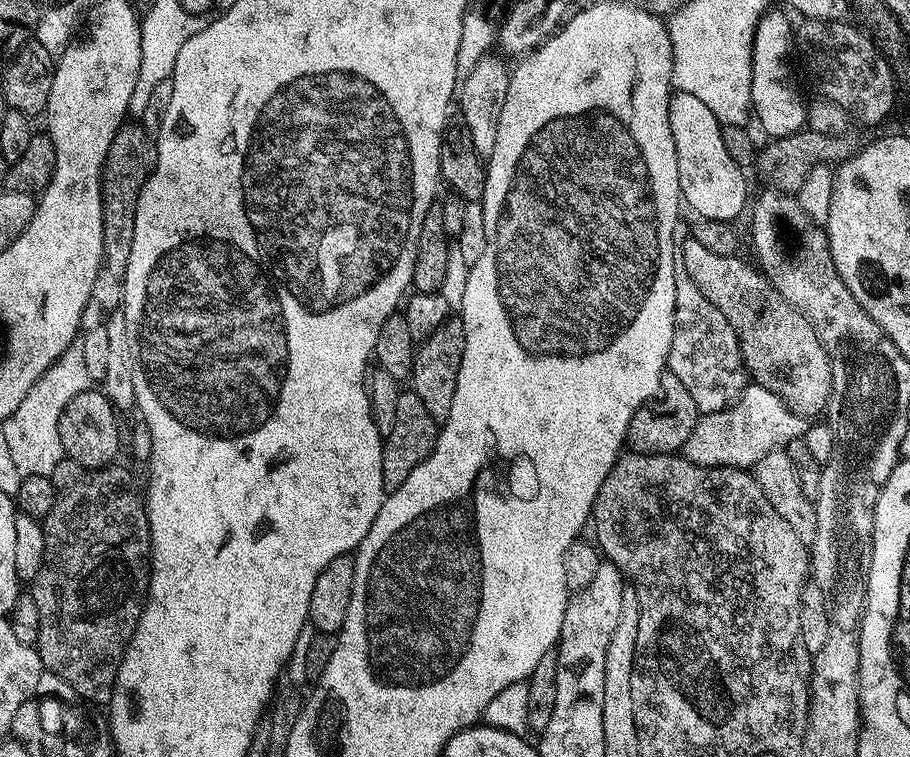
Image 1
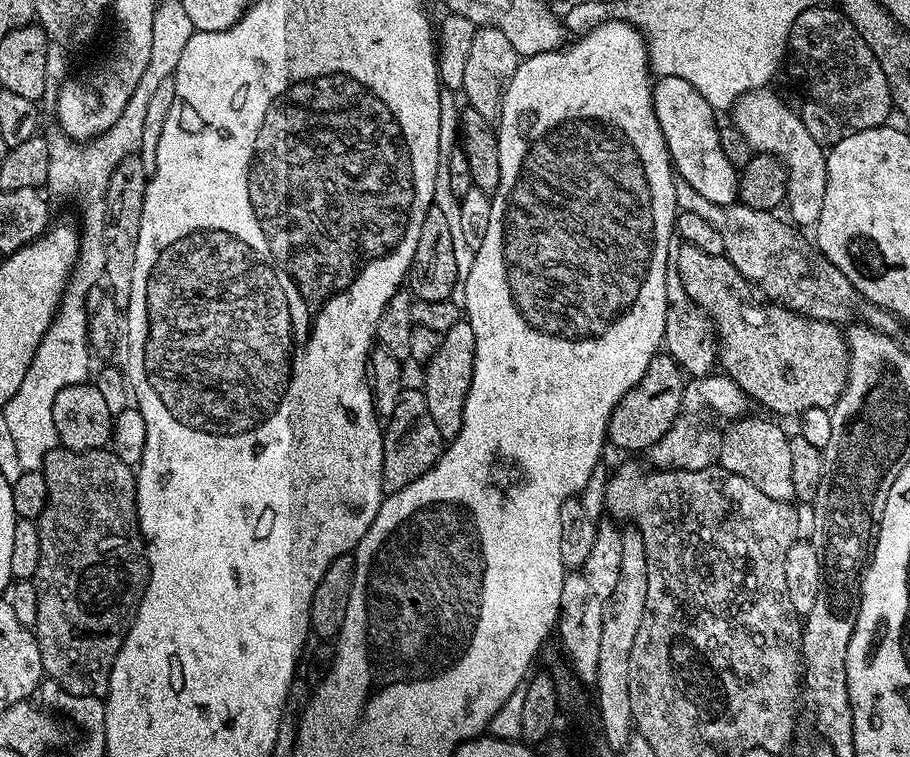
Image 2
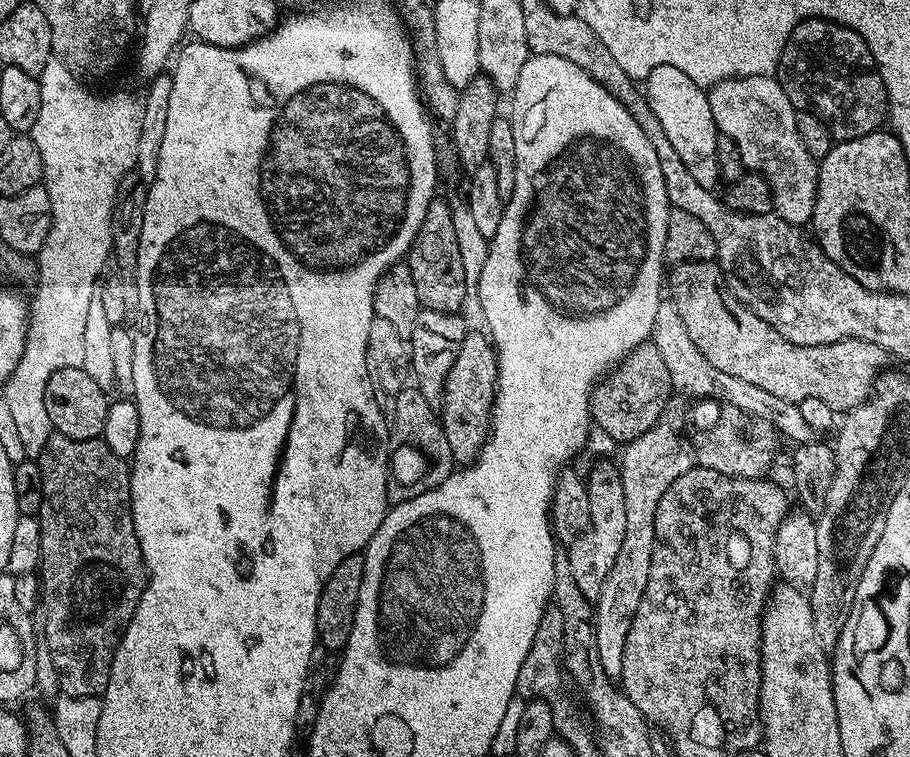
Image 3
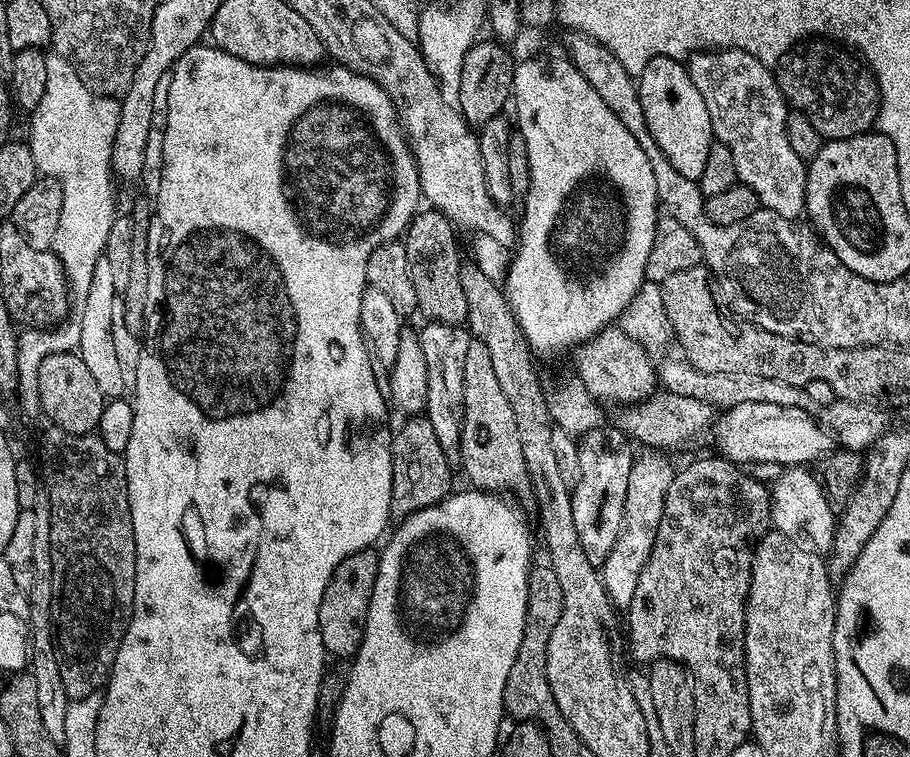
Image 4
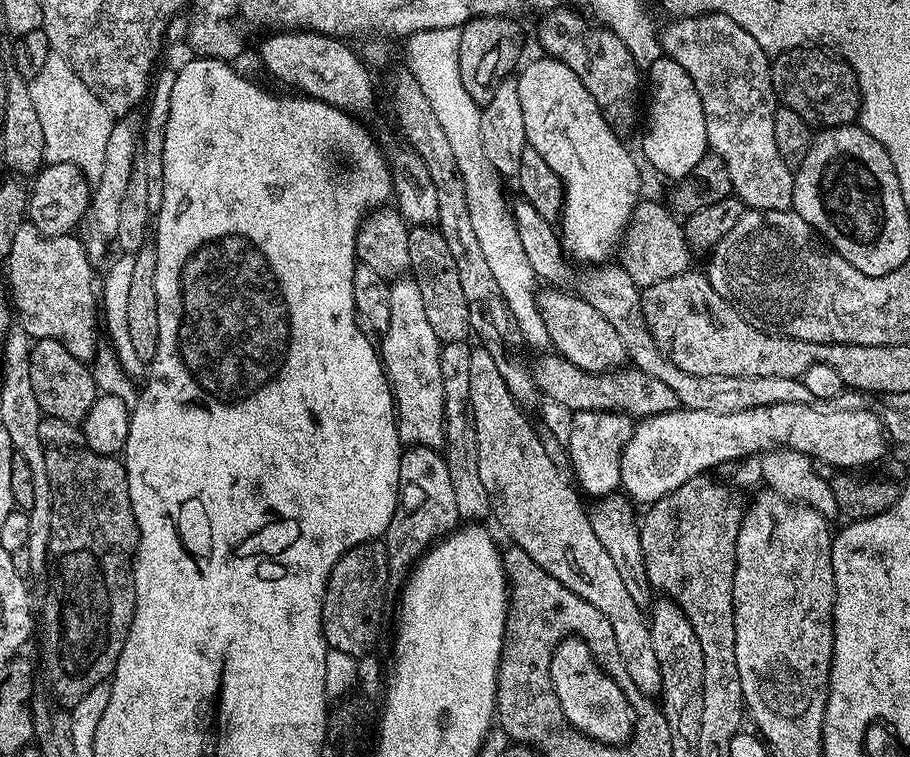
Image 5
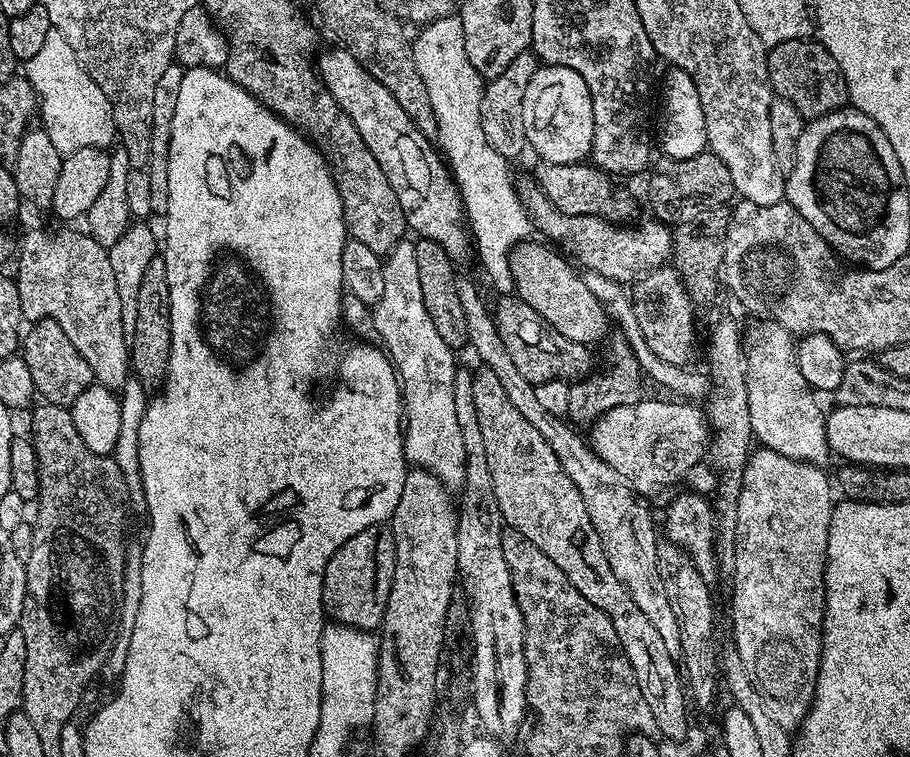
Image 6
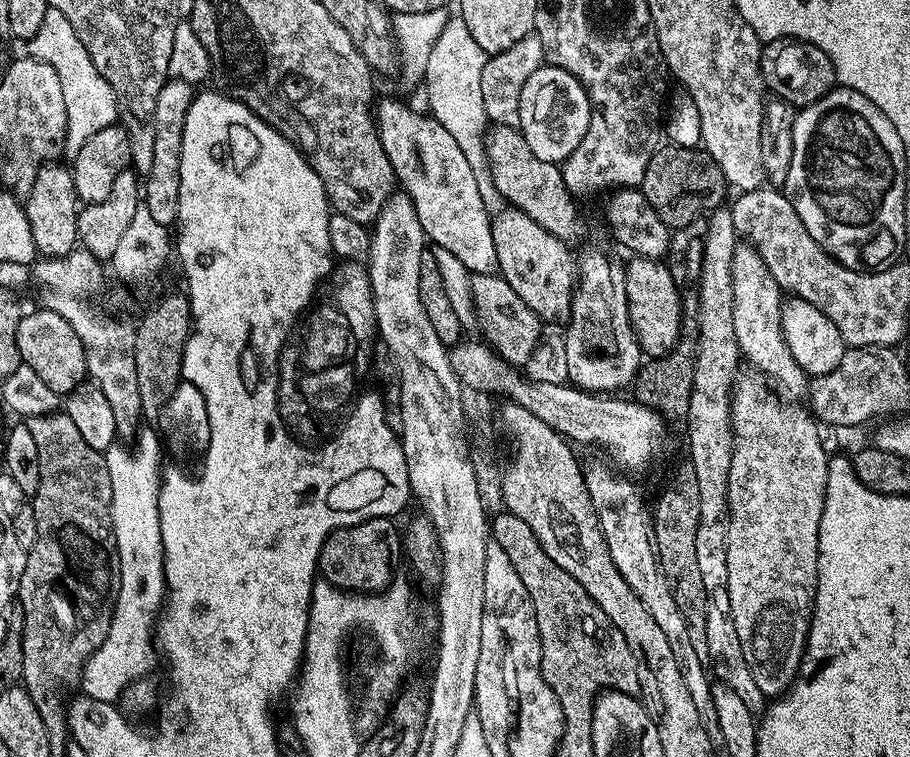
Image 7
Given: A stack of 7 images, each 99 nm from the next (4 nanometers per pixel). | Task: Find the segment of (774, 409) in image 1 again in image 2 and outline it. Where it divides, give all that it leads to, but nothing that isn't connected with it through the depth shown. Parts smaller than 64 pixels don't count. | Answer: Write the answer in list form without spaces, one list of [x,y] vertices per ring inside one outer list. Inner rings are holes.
[[[709,374],[689,379],[684,385],[684,397],[678,418],[674,418],[670,430],[666,430],[666,434],[662,434],[662,438],[658,438],[658,442],[654,442],[654,446],[646,453],[647,459],[652,459],[651,467],[669,472],[713,467],[722,436],[719,431],[716,433],[712,429],[712,412],[716,416],[725,416],[725,421],[732,422],[743,417],[748,407],[750,407],[748,397],[729,376]]]

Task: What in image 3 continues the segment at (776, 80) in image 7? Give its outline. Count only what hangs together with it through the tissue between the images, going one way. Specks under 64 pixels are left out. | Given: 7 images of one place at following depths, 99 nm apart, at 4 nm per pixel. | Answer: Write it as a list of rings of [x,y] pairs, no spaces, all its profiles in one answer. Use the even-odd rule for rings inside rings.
[[[803,20],[794,26],[774,75],[797,112],[814,113],[830,130],[833,141],[853,140],[871,132],[879,132],[889,119],[888,95],[882,74],[876,67],[876,59],[857,32],[832,20]]]

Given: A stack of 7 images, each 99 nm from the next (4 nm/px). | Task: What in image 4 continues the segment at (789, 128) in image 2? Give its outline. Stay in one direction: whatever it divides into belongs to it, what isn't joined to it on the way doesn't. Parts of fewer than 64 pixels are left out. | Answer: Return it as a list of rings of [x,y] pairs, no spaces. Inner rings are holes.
[[[737,48],[694,52],[687,57],[686,67],[690,78],[694,78],[694,86],[698,86],[698,94],[702,94],[706,102],[706,110],[710,110],[713,137],[719,143],[725,144],[730,154],[734,154],[737,181],[750,186],[750,190],[758,194],[761,209],[793,222],[799,221],[805,215],[808,169],[806,161],[794,154],[790,141],[786,138],[786,118],[790,109],[784,103],[784,95],[780,92],[773,69],[758,62],[754,54]]]

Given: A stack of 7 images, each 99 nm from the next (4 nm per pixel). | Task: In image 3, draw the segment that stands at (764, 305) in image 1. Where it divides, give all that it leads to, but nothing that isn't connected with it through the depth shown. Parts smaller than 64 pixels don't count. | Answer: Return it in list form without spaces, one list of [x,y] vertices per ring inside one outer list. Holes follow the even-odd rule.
[[[691,260],[675,265],[667,273],[666,292],[674,305],[678,306],[678,315],[682,318],[691,341],[698,346],[698,350],[711,366],[716,366],[723,373],[734,374],[735,377],[767,390],[786,402],[799,405],[806,398],[819,398],[837,414],[847,414],[872,393],[877,376],[889,367],[888,353],[882,350],[882,346],[874,346],[874,342],[839,340],[822,346],[798,346],[794,342],[786,342],[786,338],[782,338],[782,334],[778,334],[778,330],[774,330],[770,322],[762,322],[758,314],[750,311],[733,294],[724,281],[724,272],[715,260]]]

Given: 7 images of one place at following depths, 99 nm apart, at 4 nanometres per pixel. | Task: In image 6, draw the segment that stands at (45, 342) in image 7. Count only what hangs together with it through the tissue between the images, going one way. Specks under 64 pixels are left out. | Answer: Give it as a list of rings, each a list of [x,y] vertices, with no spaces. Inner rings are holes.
[[[37,320],[22,336],[22,358],[30,366],[36,396],[49,404],[71,406],[84,390],[94,384],[94,377],[86,358],[74,350],[74,342],[66,338],[66,330],[53,320]]]

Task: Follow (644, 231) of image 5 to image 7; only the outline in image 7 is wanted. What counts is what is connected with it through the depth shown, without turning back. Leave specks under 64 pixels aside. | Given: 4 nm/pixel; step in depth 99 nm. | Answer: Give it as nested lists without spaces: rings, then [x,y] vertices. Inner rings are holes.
[[[497,124],[487,129],[485,154],[488,156],[488,170],[493,185],[505,205],[522,210],[534,218],[542,230],[550,230],[560,240],[573,242],[584,232],[580,212],[576,209],[577,197],[568,191],[560,164],[551,164],[534,155],[534,150],[526,146],[526,138],[519,128]]]

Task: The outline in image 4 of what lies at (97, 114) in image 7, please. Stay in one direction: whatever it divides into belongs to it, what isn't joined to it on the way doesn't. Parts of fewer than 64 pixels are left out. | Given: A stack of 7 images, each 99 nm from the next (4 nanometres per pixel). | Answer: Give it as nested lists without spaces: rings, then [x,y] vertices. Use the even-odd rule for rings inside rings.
[[[54,50],[47,53],[46,94],[42,94],[42,102],[38,102],[36,111],[31,113],[32,133],[26,137],[26,143],[34,154],[37,173],[41,177],[57,180],[62,186],[62,218],[58,218],[58,230],[54,230],[51,251],[62,262],[71,295],[76,298],[84,297],[86,290],[90,290],[94,266],[98,266],[98,258],[104,255],[106,238],[110,238],[110,226],[118,215],[117,185],[112,174],[112,151],[119,113],[119,99],[92,95],[92,91],[82,82],[82,78],[78,78],[74,66],[70,66],[66,58],[62,58]]]

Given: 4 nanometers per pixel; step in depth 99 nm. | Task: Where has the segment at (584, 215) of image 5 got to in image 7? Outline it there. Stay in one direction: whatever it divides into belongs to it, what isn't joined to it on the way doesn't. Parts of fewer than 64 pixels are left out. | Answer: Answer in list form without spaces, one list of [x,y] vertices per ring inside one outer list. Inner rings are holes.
[[[545,66],[534,70],[526,86],[522,86],[520,132],[526,138],[526,146],[534,150],[534,155],[551,164],[560,164],[578,150],[578,142],[586,138],[591,113],[592,104],[586,90],[574,74],[561,68]]]

